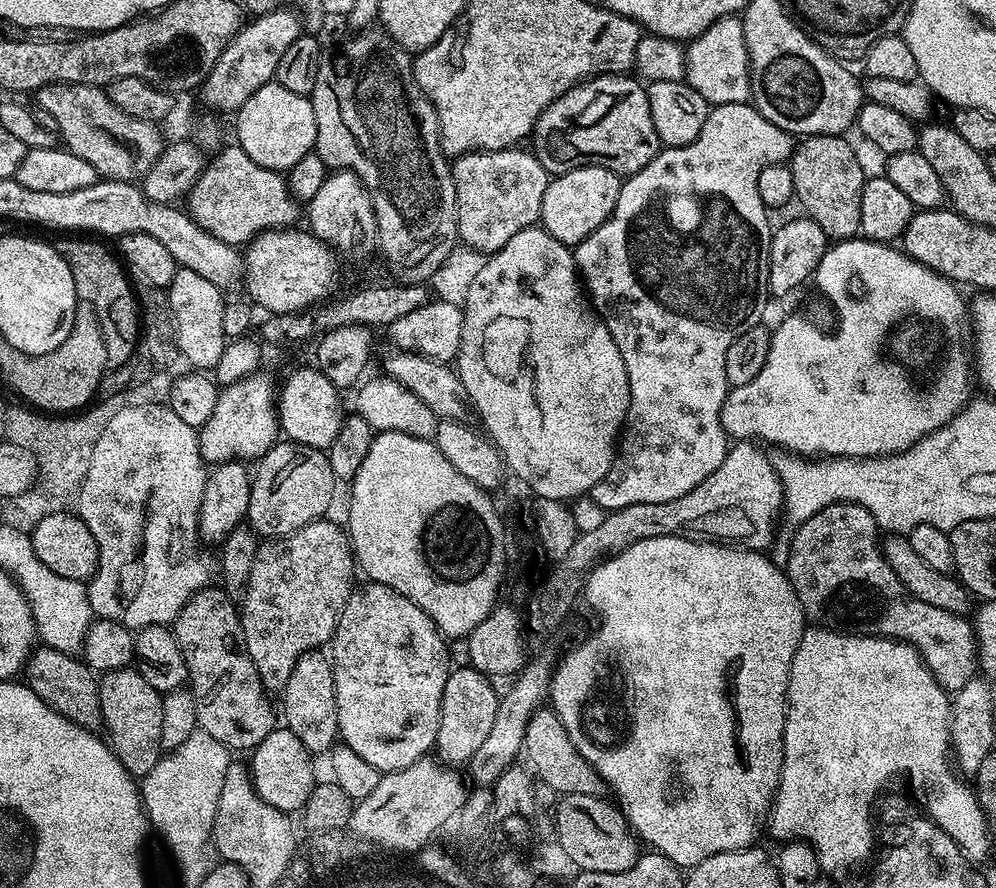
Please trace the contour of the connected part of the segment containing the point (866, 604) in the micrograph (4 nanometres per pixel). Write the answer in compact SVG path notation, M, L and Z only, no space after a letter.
M831 504L814 514L805 524L799 525L788 548L786 575L805 617L813 625L829 632L846 632L850 636L881 636L887 640L900 640L916 649L930 674L949 694L955 694L974 679L978 668L976 634L963 615L950 610L938 610L908 593L908 588L890 570L878 543L876 519L861 504Z

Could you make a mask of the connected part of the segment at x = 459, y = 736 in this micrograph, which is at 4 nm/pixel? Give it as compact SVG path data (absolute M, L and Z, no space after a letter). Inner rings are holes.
M471 666L453 667L446 678L446 690L442 690L442 706L435 747L439 757L449 765L458 766L471 760L474 750L494 726L494 714L498 714L501 693L491 679ZM461 762L461 764L459 764Z

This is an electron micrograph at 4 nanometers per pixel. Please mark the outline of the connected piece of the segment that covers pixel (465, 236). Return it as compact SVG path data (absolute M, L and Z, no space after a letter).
M519 147L504 148L501 152L467 152L451 161L454 190L456 191L456 231L465 245L483 254L497 252L518 230L531 228L539 221L542 198L550 173L536 161L531 151L519 152Z

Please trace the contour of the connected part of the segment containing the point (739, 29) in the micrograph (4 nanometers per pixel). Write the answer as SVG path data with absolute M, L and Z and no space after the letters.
M739 15L723 16L700 36L687 41L684 48L684 80L710 106L747 104L752 91L748 78L748 51L744 38L744 22Z

